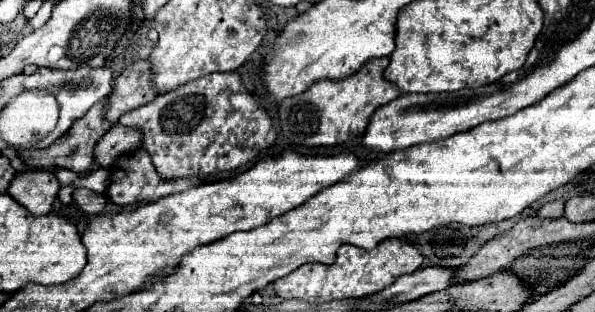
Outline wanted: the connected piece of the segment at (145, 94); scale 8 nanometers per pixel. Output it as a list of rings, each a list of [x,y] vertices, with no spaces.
[[[136,60],[114,80],[106,118],[116,124],[124,112],[140,108],[156,96],[152,94],[152,82],[148,82],[148,60]]]

